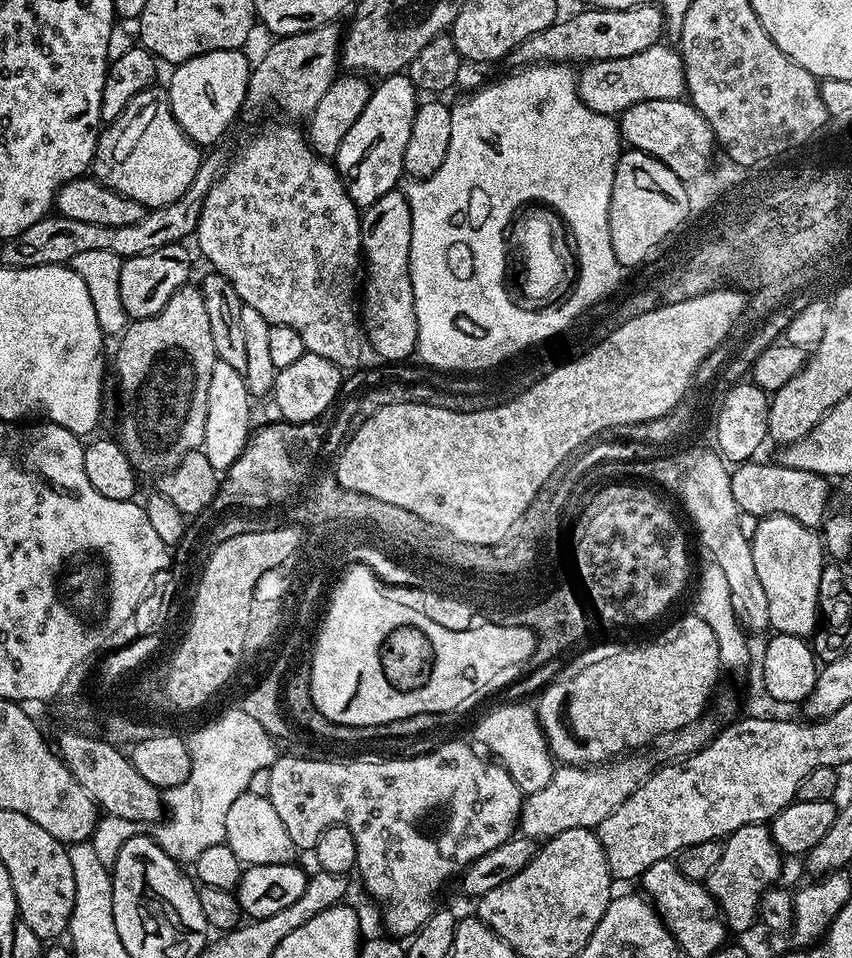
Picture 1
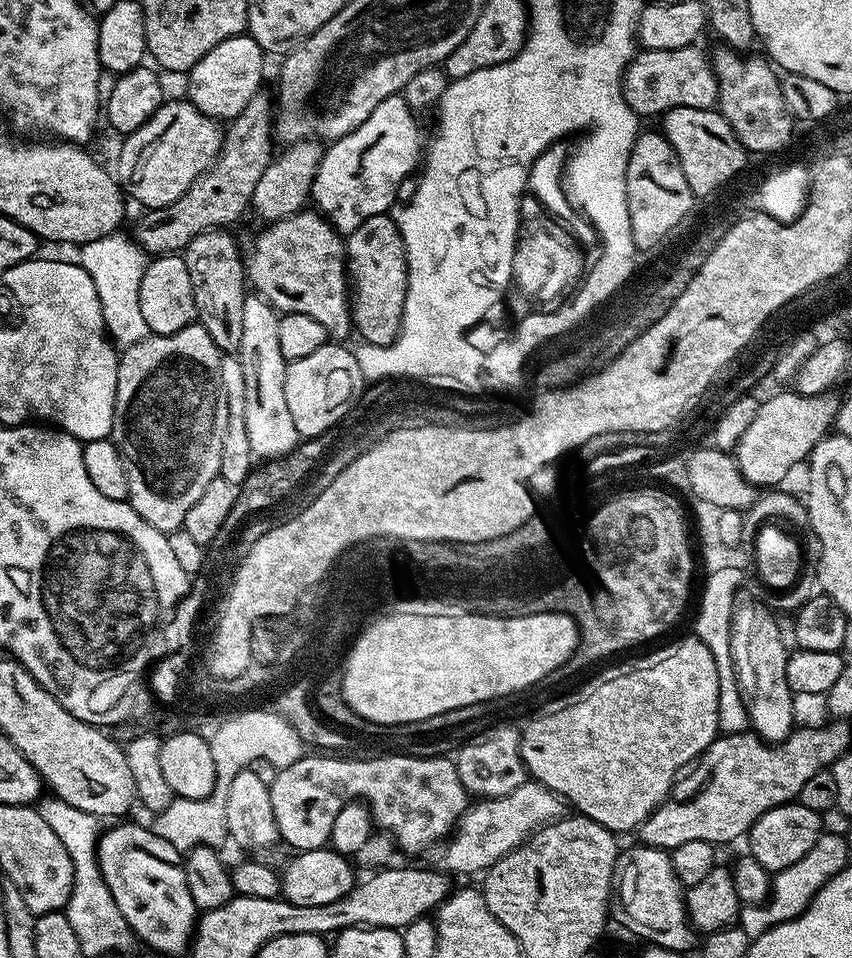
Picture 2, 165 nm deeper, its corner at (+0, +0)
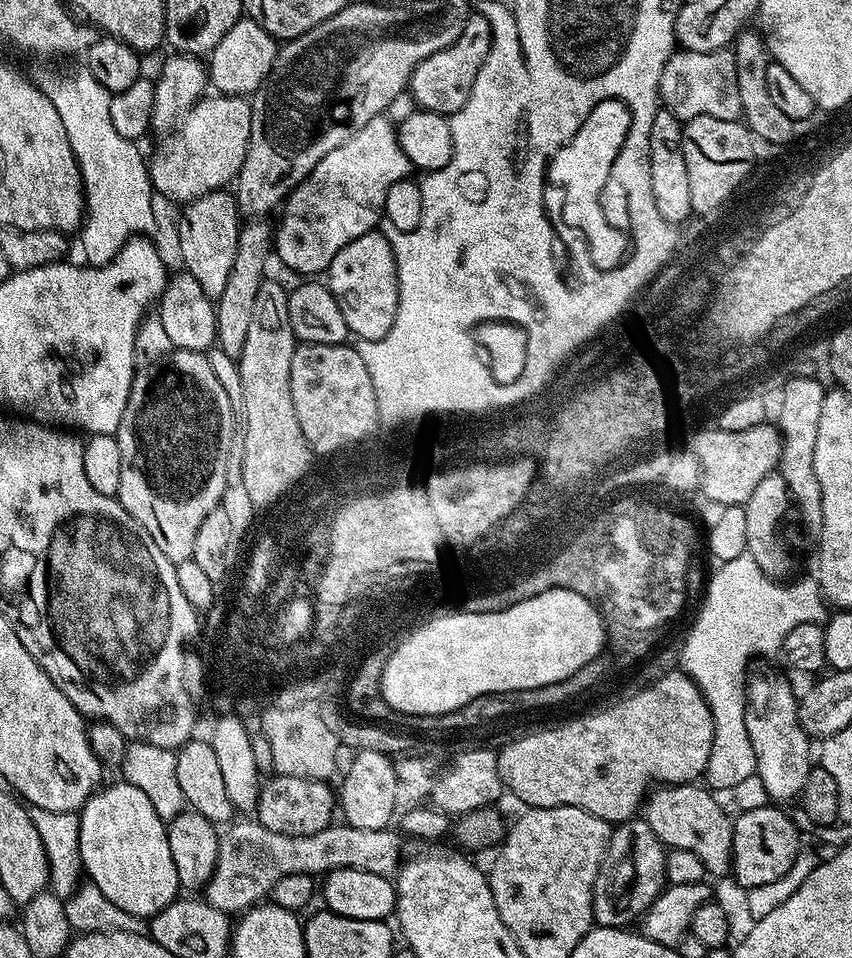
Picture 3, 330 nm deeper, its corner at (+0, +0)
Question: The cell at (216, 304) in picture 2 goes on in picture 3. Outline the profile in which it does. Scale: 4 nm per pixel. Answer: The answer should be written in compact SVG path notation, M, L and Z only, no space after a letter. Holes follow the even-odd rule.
M221 190L211 192L202 198L192 200L189 204L183 205L180 216L180 225L176 228L176 240L180 243L180 260L183 271L190 273L198 286L213 301L216 301L222 294L222 289L226 287L226 281L230 278L230 269L234 267L234 254L240 245L240 229L242 227L242 217L236 207L236 198L231 191Z

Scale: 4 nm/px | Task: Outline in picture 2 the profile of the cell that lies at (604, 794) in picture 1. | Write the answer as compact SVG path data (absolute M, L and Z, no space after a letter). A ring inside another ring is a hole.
M525 779L524 784L508 796L484 798L469 807L443 845L445 848L440 856L439 867L457 877L468 876L471 872L487 873L492 865L513 852L533 832L537 832L546 824L553 824L561 819L565 812L565 801L561 800L556 792L552 792L536 780Z

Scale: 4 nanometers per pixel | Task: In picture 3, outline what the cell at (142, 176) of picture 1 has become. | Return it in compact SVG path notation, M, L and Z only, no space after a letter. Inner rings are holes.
M223 94L201 96L198 103L180 119L179 124L161 139L164 141L153 150L152 156L150 152L147 157L148 178L152 183L153 193L160 195L161 192L166 199L177 200L177 205L183 206L211 192L227 189L240 175L242 162L246 162L246 154L250 146L251 113L251 99Z

